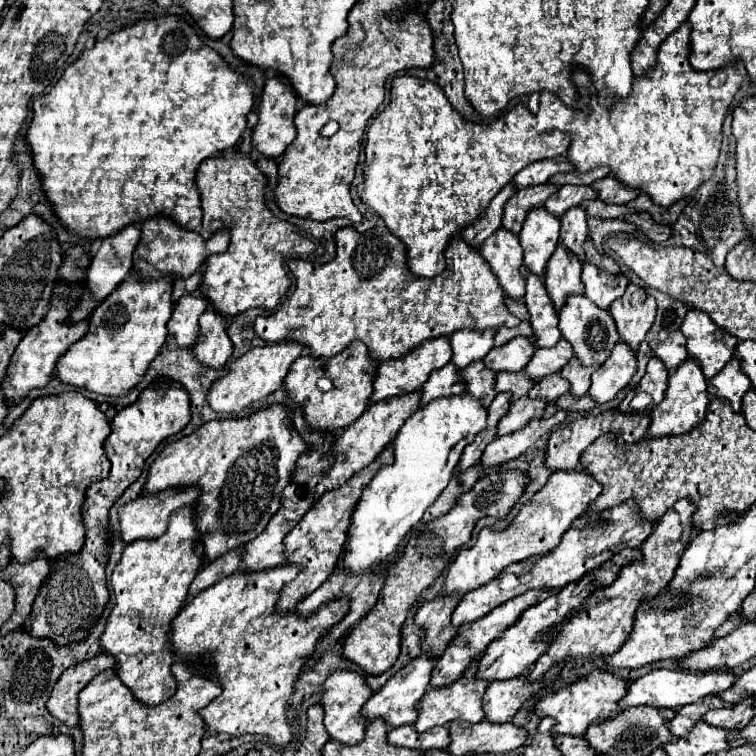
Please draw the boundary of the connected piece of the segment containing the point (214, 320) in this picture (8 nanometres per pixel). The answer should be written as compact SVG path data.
M211 308L199 318L201 336L193 346L193 356L201 360L201 364L209 368L221 370L233 352L233 344L227 336L227 322L225 318L217 316Z

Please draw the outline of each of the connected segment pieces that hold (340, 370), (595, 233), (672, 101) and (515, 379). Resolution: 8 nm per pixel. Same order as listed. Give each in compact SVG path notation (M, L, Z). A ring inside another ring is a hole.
M353 340L353 344L349 344L339 356L297 358L291 364L291 370L285 378L285 386L289 390L289 396L305 410L305 418L313 430L335 432L341 426L345 428L353 424L353 420L357 420L365 412L369 404L369 396L373 394L373 372L377 372L377 362L369 360L367 346L361 340ZM321 376L333 378L333 388L329 392L317 388L317 380Z
M589 218L589 238L593 240L593 244L597 246L599 252L603 252L603 242L609 234L619 232L619 230L633 230L633 224L625 222L625 220L605 220L605 218Z
M683 22L681 28L669 34L659 46L655 68L649 70L645 76L635 78L633 88L629 92L629 100L621 100L621 104L613 108L601 108L601 104L593 100L593 88L589 88L589 84L593 82L589 80L589 76L585 76L585 72L577 72L575 68L573 84L581 88L581 108L569 108L561 102L559 96L553 96L553 92L541 92L539 112L535 114L535 130L559 130L569 133L569 160L575 164L577 170L589 172L599 166L609 166L611 174L617 180L627 186L639 188L643 194L649 194L655 204L671 206L673 202L691 196L713 174L723 140L721 124L725 120L729 104L733 102L733 96L737 94L743 82L745 66L741 64L741 60L737 60L723 69L707 72L693 70L693 66L689 64L689 32L689 22Z
M499 372L497 374L497 392L511 392L513 400L525 396L535 382L531 382L523 372Z

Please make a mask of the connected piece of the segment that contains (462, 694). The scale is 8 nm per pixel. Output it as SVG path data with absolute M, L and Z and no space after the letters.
M473 660L473 668L469 668L469 672L465 672L465 676L461 676L461 680L455 680L453 684L449 684L445 688L433 688L433 686L427 688L427 692L419 704L419 718L415 722L417 732L427 732L435 726L443 726L453 720L467 720L467 722L475 724L485 718L481 700L483 700L483 694L485 694L489 682L477 680L477 676L473 676L473 672L477 672L477 660Z

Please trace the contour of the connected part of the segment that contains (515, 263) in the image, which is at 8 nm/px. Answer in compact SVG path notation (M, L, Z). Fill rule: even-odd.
M499 228L485 240L485 244L481 244L479 252L499 278L505 294L517 300L523 298L525 276L519 272L523 264L523 248L519 244L519 236L513 236L513 232L505 232L505 228Z

